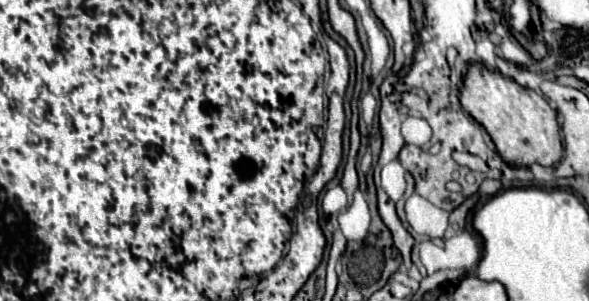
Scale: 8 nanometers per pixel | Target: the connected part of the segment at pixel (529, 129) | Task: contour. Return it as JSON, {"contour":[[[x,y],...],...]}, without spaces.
{"contour":[[[470,63],[460,89],[460,103],[464,111],[470,113],[490,133],[498,153],[508,165],[530,167],[532,163],[540,163],[544,167],[552,167],[560,161],[562,141],[556,111],[534,89],[518,85],[500,71],[486,69],[482,63]]]}

